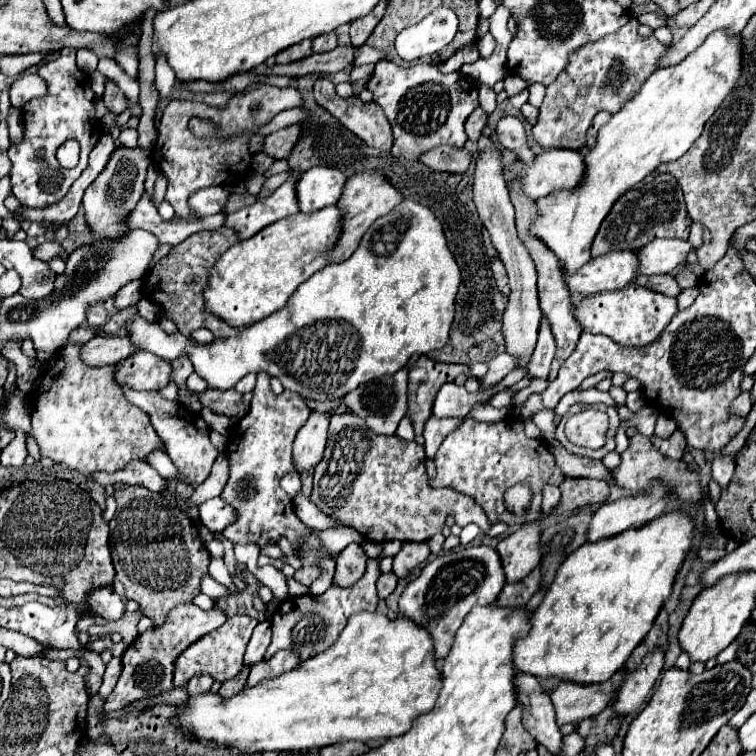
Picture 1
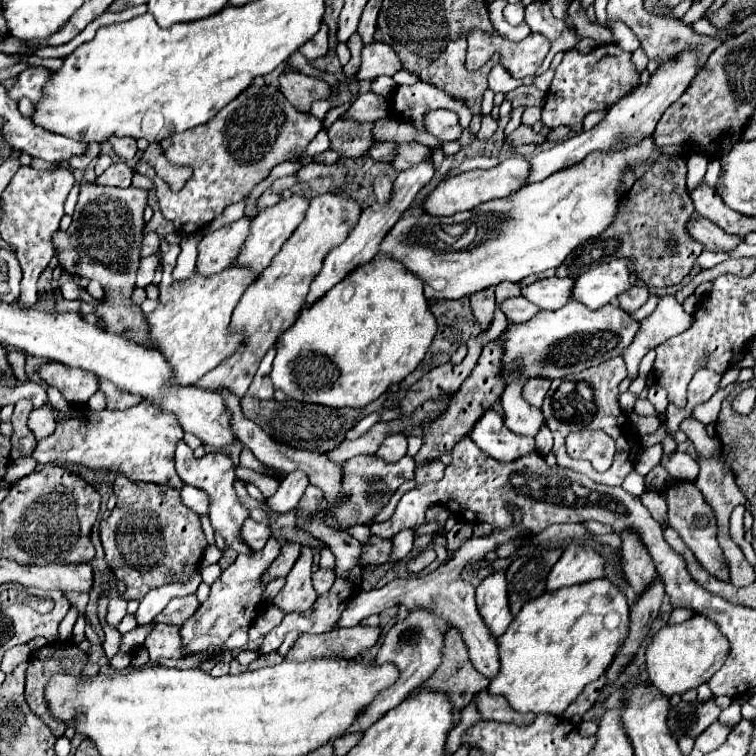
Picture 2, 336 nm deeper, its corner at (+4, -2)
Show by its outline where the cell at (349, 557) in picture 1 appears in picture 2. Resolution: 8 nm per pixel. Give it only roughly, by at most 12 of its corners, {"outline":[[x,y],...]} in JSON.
{"outline":[[317,569],[313,587],[317,595],[329,591],[335,583],[335,571]]}

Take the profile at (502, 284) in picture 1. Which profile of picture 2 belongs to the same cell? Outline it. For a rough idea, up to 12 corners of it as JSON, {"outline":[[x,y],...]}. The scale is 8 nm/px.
{"outline":[[495,291],[471,295],[471,309],[481,329],[493,321]]}

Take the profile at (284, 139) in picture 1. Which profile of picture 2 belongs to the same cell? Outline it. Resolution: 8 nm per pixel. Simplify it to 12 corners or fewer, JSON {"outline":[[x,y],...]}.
{"outline":[[339,119],[327,129],[343,157],[369,155],[373,123]]}

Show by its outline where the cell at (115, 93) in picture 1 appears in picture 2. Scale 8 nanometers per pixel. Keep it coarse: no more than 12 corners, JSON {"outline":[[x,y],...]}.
{"outline":[[111,139],[113,151],[125,161],[137,155],[133,139]]}

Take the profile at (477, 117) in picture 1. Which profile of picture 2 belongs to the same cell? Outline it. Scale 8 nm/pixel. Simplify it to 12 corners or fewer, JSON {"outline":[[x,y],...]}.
{"outline":[[453,111],[425,113],[425,131],[441,143],[457,141],[463,129]]}

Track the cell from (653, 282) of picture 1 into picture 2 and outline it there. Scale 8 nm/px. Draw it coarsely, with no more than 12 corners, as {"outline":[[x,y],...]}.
{"outline":[[633,285],[617,297],[623,311],[633,313],[647,301],[645,285]]}

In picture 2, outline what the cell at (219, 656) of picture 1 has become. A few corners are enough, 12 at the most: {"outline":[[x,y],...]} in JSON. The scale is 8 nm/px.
{"outline":[[155,625],[145,647],[151,661],[181,657],[177,625]]}

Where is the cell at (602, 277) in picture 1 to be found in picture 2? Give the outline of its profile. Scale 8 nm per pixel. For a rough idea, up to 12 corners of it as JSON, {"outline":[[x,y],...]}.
{"outline":[[539,279],[521,295],[541,309],[561,309],[573,279]]}

